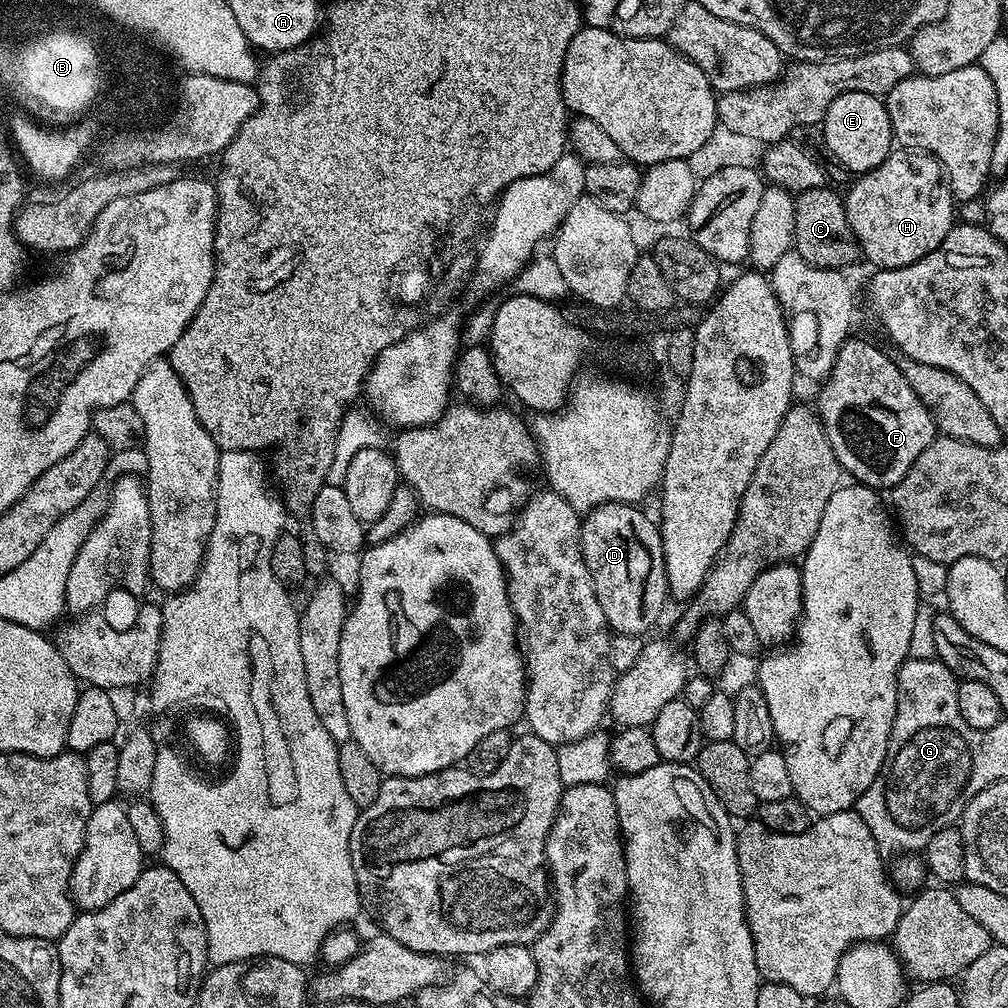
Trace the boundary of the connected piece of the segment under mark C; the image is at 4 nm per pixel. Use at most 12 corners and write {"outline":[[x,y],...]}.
{"outline":[[796,196],[794,251],[815,268],[861,259],[844,196]]}

